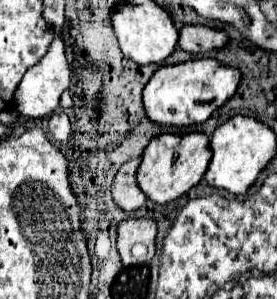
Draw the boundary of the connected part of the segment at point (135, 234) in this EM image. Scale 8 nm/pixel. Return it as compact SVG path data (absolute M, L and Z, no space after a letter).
M123 219L117 225L117 249L125 267L143 265L155 255L157 225L155 219Z

